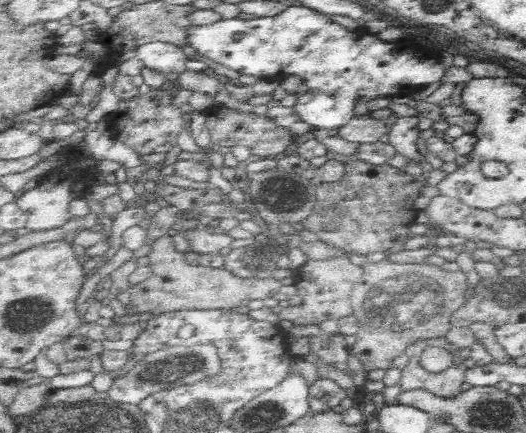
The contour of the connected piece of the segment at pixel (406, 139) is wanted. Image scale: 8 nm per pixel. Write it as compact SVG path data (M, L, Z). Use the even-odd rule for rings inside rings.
M403 110L399 112L398 119L389 129L389 144L395 149L395 153L400 153L409 159L419 157L416 140L421 130L418 128L418 123L420 123L418 116L408 116Z

